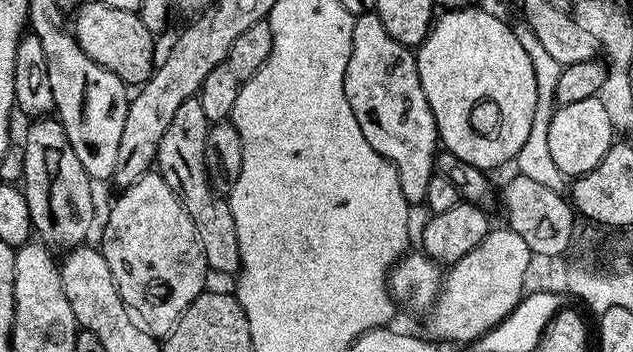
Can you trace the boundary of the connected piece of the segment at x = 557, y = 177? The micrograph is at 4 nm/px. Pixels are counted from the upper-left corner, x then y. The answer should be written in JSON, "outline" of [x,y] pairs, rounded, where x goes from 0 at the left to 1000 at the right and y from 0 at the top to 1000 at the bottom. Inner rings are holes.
{"outline":[[[818,63],[810,71],[815,108],[821,116],[821,131],[833,145],[834,165],[839,165],[840,199],[847,213],[847,304],[845,321],[840,330],[840,361],[834,381],[834,395],[823,415],[812,452],[812,472],[817,491],[831,506],[844,509],[848,520],[856,520],[858,528],[869,540],[889,548],[897,528],[894,503],[889,497],[878,460],[872,452],[872,432],[866,412],[866,361],[870,358],[870,338],[875,330],[875,313],[880,293],[877,278],[878,241],[885,227],[885,210],[889,199],[889,185],[878,176],[878,165],[867,162],[866,142],[855,128],[847,97],[829,63]]]}

